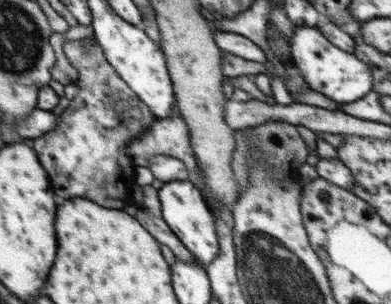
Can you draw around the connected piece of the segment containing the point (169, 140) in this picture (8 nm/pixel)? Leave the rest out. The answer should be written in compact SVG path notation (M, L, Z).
M177 102L167 118L158 118L147 134L133 139L129 144L129 153L138 166L148 167L148 158L157 155L169 155L183 161L187 167L188 178L198 189L206 188L201 169L196 161L190 139L190 130L179 110Z

